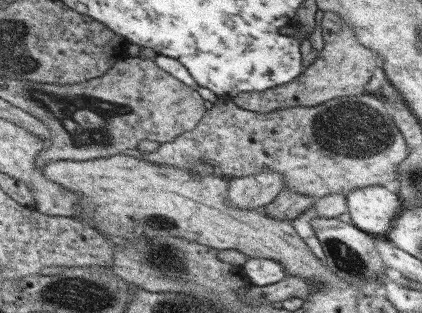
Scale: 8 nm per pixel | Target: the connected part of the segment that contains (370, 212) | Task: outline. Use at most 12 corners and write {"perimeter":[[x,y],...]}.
{"perimeter":[[383,187],[345,193],[351,225],[385,235],[401,199]]}

